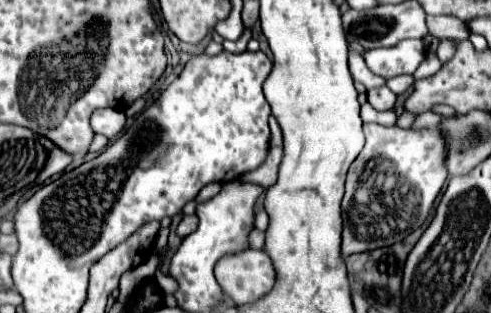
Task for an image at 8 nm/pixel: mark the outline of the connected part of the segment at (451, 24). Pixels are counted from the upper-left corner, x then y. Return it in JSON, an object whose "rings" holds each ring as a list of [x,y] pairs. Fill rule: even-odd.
{"rings":[[[429,16],[427,18],[429,34],[435,38],[453,38],[453,40],[467,40],[469,28],[465,22],[461,22],[455,16]]]}

